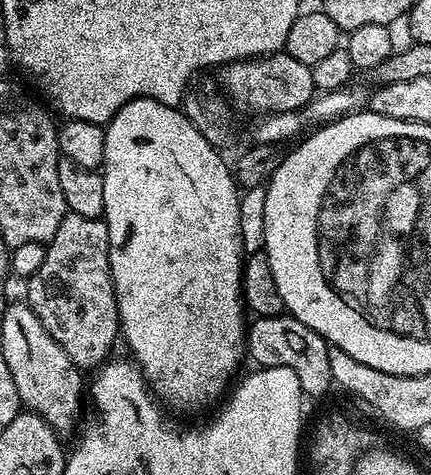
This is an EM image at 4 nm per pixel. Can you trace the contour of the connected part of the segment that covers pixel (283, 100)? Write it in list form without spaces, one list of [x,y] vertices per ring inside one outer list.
[[[286,51],[274,52],[272,56],[235,60],[222,69],[224,88],[222,91],[228,97],[236,96],[245,107],[259,112],[255,114],[296,112],[316,95],[317,89],[311,69],[312,65],[297,62],[297,58],[287,55]]]

